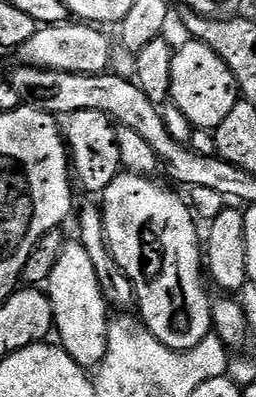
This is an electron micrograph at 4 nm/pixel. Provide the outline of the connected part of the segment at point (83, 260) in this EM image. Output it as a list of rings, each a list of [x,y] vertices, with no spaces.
[[[78,241],[64,242],[61,257],[57,257],[53,273],[49,273],[45,290],[53,305],[53,331],[56,336],[59,334],[58,346],[66,349],[79,367],[98,368],[107,352],[109,308],[101,293],[101,285],[97,285],[97,272],[93,269],[89,253],[85,253]]]

